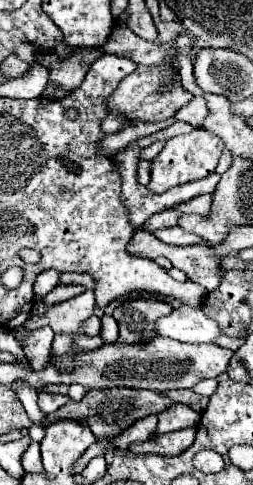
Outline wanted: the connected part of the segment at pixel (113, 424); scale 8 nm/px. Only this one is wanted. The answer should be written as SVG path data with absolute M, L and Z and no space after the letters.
M106 388L106 390L88 390L86 396L80 402L68 402L66 406L58 408L52 414L46 414L42 424L48 426L50 422L58 422L58 420L76 420L86 424L92 434L100 440L112 440L116 436L120 436L124 430L128 430L136 420L150 416L150 414L160 414L164 410L168 410L174 402L170 402L170 398L166 398L164 394L152 392L152 390L134 390L134 388Z

